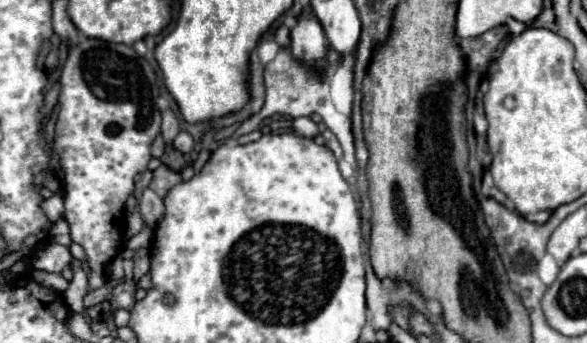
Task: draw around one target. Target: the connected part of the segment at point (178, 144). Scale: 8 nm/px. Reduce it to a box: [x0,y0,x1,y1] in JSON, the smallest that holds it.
[174,131,194,153]

